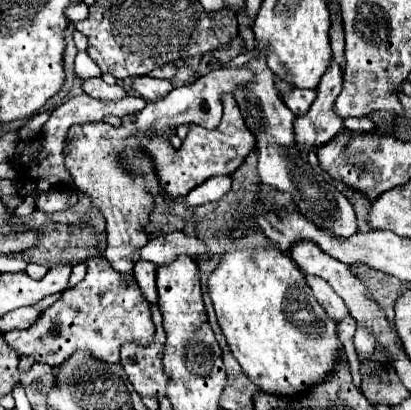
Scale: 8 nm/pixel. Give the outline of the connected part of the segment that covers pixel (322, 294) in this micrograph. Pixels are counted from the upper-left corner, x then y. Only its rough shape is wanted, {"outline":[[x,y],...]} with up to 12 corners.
{"outline":[[307,275],[307,281],[325,309],[341,323],[349,309],[345,301],[321,277]]}

